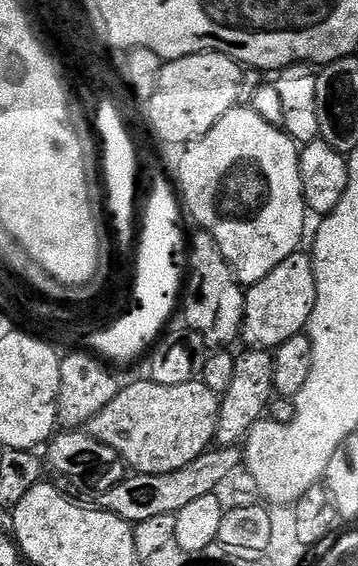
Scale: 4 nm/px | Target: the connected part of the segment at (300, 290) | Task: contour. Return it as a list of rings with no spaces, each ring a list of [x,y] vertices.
[[[309,254],[289,255],[268,277],[249,284],[245,288],[246,308],[242,318],[241,342],[256,351],[273,352],[284,341],[302,335],[310,326],[314,308],[314,276]]]

